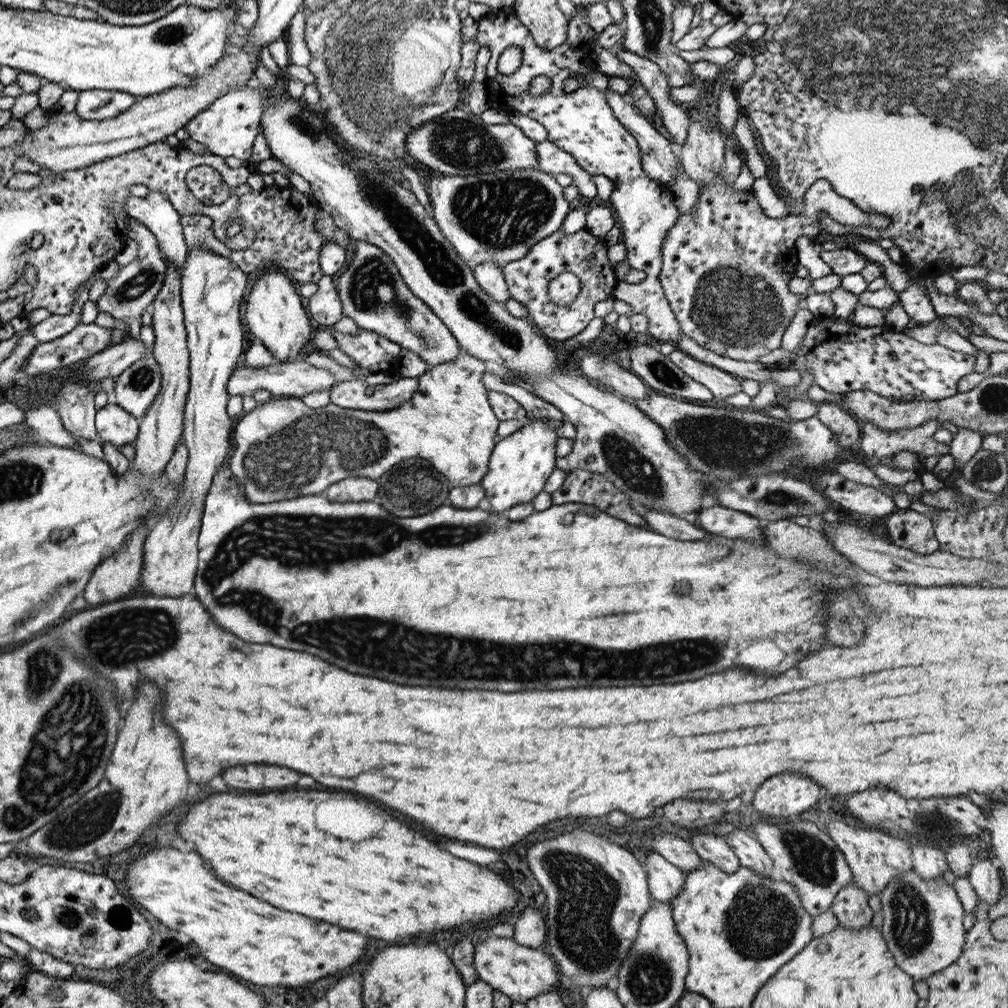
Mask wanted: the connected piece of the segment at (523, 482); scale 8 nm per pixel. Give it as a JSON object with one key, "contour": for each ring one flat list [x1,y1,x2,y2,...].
{"contour":[[540,417,526,419,523,426,494,444,487,472,479,482,484,488,484,497,489,502,490,511,503,514,511,505,531,502,543,490,545,480,554,469,557,439,557,429,549,424,549,419]]}

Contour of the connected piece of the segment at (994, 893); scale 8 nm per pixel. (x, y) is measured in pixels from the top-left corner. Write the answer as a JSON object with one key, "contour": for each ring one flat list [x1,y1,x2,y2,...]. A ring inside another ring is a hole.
{"contour":[[987,857,972,859,967,880,978,900,984,900,989,904,993,904,999,898,1003,888,1000,873]]}

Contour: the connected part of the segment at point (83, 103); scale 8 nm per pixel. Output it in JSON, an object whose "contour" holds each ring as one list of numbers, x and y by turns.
{"contour":[[83,90,78,92,75,115,83,120,107,120,127,111,135,97,117,90]]}

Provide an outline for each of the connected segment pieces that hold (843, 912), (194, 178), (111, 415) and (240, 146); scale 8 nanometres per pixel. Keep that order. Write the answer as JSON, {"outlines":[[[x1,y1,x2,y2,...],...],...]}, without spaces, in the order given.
{"outlines":[[[851,882,838,890,830,906,838,925,848,929,869,925,872,911,867,905,867,899,866,892]],[[207,165,191,167,186,172,184,181,191,194,199,202,205,203,205,206,217,206,230,195,222,176]],[[108,401,94,414,94,428,99,438,117,448,135,440,138,423,139,420,113,401]],[[252,83,241,88,235,88,225,96,219,96,207,110,195,114,184,130,187,136,194,142,203,144,211,155,225,159,227,157,237,158,242,162,248,161,251,156,253,141,257,135,258,125,263,114,263,98,260,90]]]}

